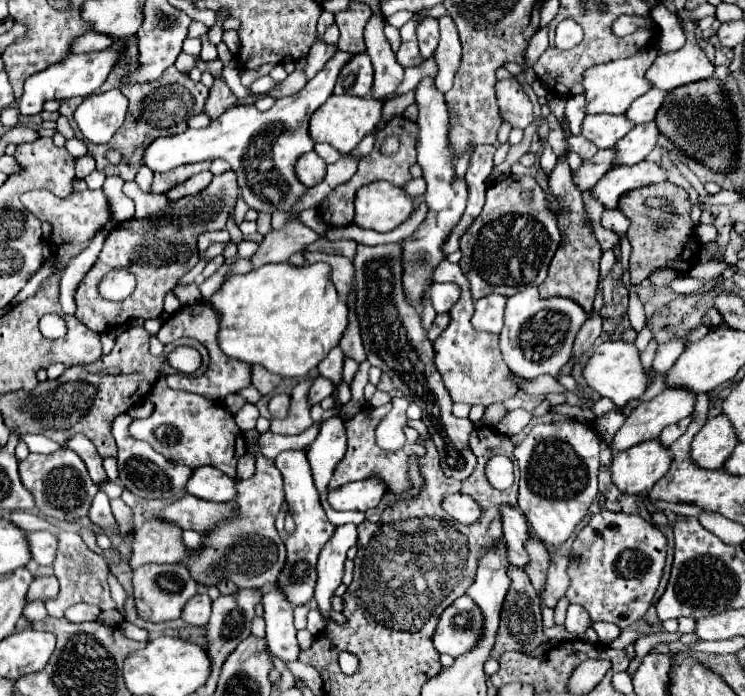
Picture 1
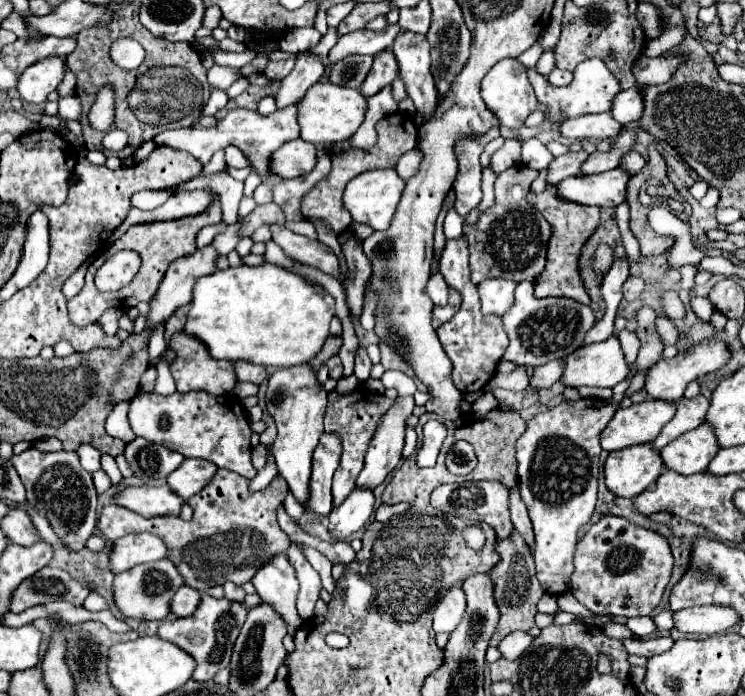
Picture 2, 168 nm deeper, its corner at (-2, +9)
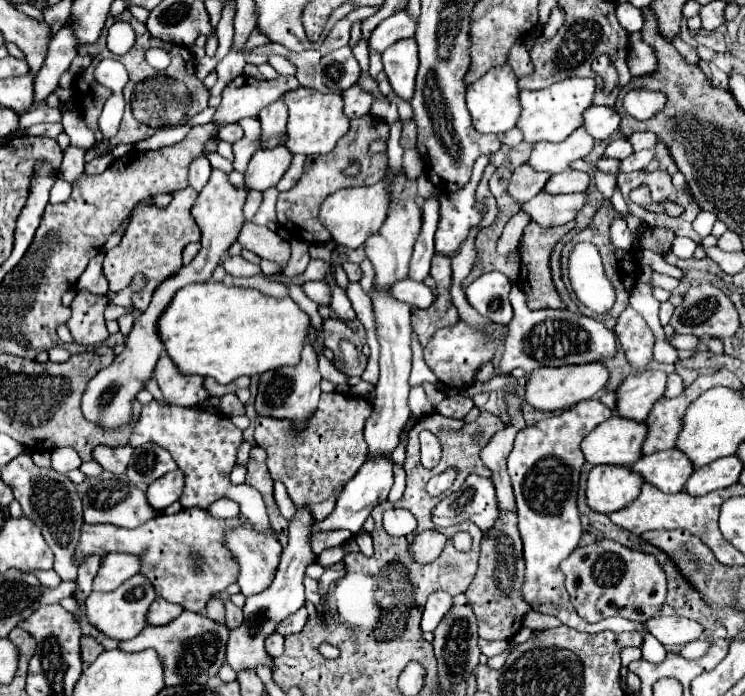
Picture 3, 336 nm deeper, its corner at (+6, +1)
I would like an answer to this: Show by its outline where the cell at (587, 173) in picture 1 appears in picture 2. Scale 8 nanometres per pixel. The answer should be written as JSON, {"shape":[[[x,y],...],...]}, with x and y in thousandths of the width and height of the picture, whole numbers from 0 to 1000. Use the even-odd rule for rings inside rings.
{"shape":[[[776,217],[776,220],[760,220],[746,226],[738,240],[736,240],[736,263],[752,263],[752,257],[757,254],[773,254],[779,251],[779,243],[784,237],[784,231],[789,228],[787,217]]]}

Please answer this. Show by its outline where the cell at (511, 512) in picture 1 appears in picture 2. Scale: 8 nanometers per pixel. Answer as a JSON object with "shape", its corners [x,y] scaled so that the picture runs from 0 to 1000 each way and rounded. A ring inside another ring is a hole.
{"shape":[[[620,691],[620,694],[601,694],[591,697],[580,708],[580,726],[591,731],[599,740],[617,743],[623,749],[650,749],[658,757],[663,757],[666,769],[671,774],[682,774],[690,763],[687,749],[685,749],[685,728],[682,728],[682,714],[685,705],[674,694],[660,694],[660,691]]]}

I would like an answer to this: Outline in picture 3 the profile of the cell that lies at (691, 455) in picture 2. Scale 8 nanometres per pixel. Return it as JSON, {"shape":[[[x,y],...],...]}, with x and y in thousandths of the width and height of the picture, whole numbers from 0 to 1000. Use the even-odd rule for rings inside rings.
{"shape":[[[894,645],[859,657],[846,677],[862,682],[867,694],[878,697],[889,708],[910,708],[929,682],[932,671],[923,665],[923,659],[918,659],[918,654],[913,654],[913,648]]]}

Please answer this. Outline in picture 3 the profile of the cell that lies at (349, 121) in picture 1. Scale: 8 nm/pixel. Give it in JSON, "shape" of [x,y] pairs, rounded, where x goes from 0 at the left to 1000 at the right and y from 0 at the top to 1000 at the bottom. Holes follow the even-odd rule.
{"shape":[[[400,125],[379,136],[387,154],[387,200],[384,211],[389,220],[405,223],[438,223],[448,214],[454,200],[467,188],[470,171],[459,159],[459,136],[454,134],[427,134],[421,128]]]}

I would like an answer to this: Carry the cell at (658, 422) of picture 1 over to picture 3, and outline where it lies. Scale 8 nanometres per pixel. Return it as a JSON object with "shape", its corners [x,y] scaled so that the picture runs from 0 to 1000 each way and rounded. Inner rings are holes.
{"shape":[[[821,596],[805,608],[781,634],[784,659],[795,668],[838,668],[846,671],[862,657],[862,636],[867,625],[864,608],[832,602]]]}

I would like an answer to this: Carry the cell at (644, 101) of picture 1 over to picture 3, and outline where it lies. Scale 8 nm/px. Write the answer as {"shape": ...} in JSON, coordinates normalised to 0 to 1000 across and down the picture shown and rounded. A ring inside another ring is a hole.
{"shape":[[[789,154],[781,165],[781,182],[800,200],[813,203],[821,191],[830,188],[832,165],[821,154]]]}

